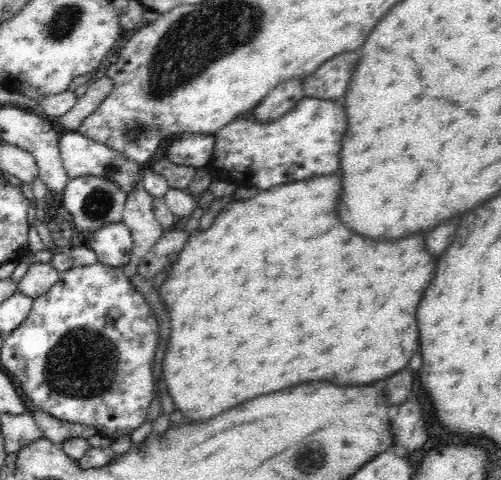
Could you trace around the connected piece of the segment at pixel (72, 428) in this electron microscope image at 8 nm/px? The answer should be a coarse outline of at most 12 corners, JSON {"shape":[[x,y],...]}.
{"shape":[[41,410],[31,412],[43,437],[61,444],[70,437],[90,439],[93,425],[67,423]]}

